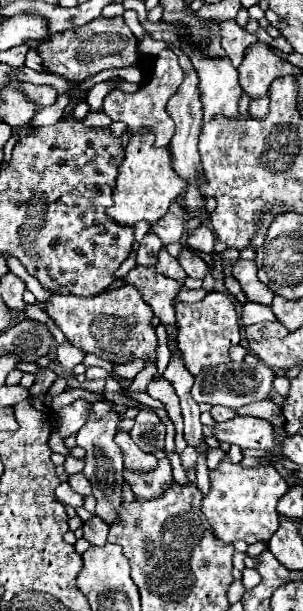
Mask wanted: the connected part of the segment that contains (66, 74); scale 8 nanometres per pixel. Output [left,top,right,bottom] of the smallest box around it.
[38,17,138,83]

